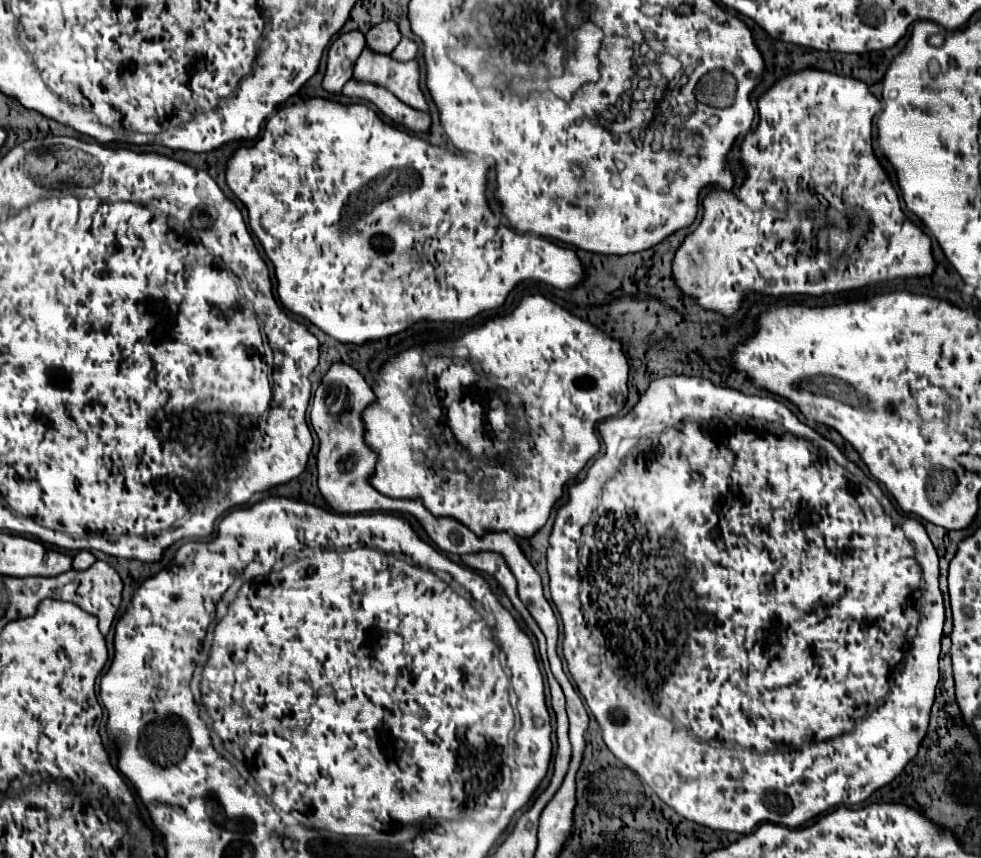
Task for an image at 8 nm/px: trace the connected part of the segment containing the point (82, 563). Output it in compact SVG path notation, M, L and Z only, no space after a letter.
M79 551L79 553L73 557L73 569L75 569L75 571L87 569L87 567L91 567L91 563L95 563L95 557L93 557L89 551Z

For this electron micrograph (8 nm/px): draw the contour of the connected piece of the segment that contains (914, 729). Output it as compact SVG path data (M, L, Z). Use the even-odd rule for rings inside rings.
M661 377L651 381L639 403L625 417L605 419L599 425L599 431L607 451L603 457L595 459L583 481L569 487L569 501L557 511L549 539L547 571L551 579L551 599L563 621L563 655L569 673L595 715L609 751L623 765L635 771L659 795L659 799L663 799L685 819L711 829L735 833L751 833L763 821L793 829L831 807L863 803L873 791L891 783L917 755L919 743L927 733L935 685L939 683L939 653L945 611L937 581L939 557L925 533L925 527L917 519L909 519L907 515L899 513L879 485L865 477L857 465L847 461L839 447L823 439L811 427L803 425L781 401L771 397L745 395L729 387L717 387L699 377ZM729 463L731 471L737 471L737 479L741 479L741 483L749 479L751 471L757 477L757 483L747 483L747 503L739 503L739 499L743 499L743 495L739 495L739 487L693 487L697 485L695 481L719 481L719 471L727 473ZM825 627L831 627L831 643L823 643L821 639ZM903 657L901 675L895 675L895 667L899 667Z

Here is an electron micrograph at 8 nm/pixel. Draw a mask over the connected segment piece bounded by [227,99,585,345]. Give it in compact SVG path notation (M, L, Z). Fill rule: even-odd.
M307 99L303 103L281 107L277 115L267 121L263 137L253 147L241 147L239 151L235 151L235 155L227 163L227 185L231 187L235 197L245 203L249 211L249 225L257 235L257 239L261 241L265 255L275 267L277 293L281 303L295 315L301 315L313 321L321 331L325 331L333 339L341 343L355 343L355 345L395 335L419 319L467 321L481 311L497 309L499 305L503 305L509 291L523 279L543 281L557 289L569 289L575 283L583 281L583 275L585 275L583 265L573 251L563 249L539 235L515 231L503 223L499 213L491 211L485 199L485 177L487 177L487 163L483 161L475 161L469 155L459 155L459 153L455 155L455 153L443 151L439 147L429 145L423 139L417 139L405 131L399 131L393 125L383 123L379 115L367 105L347 107L347 105L339 105L325 99ZM421 255L425 259L419 263L417 257ZM335 257L337 261L341 261L341 271L337 267L339 263L335 261ZM331 275L339 275L339 283L331 283ZM351 299L361 301L361 307L347 307Z

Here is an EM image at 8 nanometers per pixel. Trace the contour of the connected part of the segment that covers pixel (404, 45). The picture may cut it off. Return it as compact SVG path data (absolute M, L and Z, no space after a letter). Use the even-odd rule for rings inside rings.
M401 39L399 45L393 49L391 57L393 57L395 61L411 61L411 59L415 59L417 49L419 49L417 43L413 43L413 41L409 41L409 39Z

